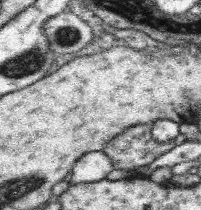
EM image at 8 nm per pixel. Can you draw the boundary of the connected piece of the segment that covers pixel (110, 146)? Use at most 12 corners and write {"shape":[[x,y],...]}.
{"shape":[[133,125],[105,143],[114,169],[146,166],[174,146]]}

